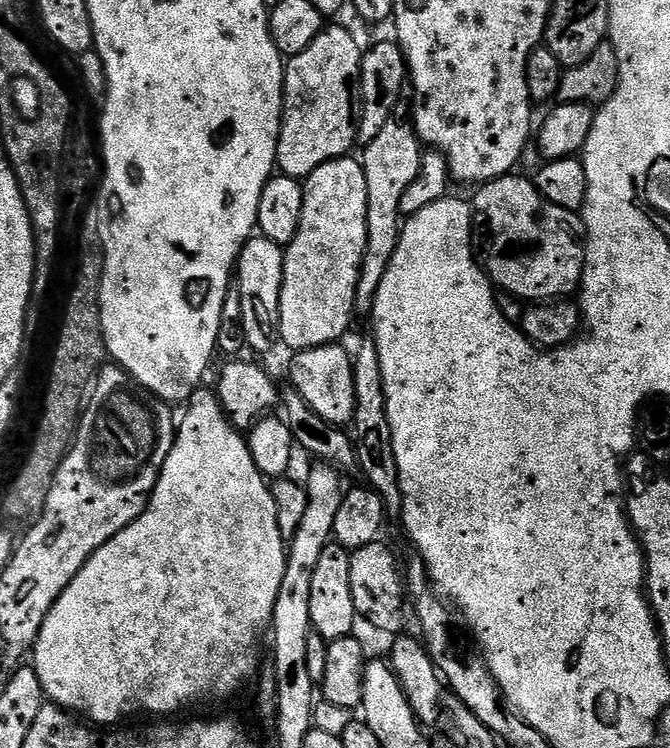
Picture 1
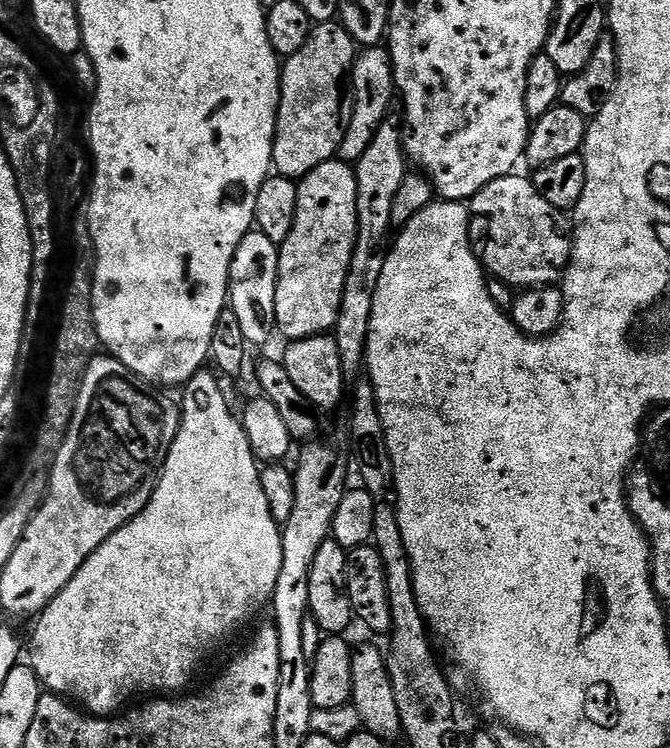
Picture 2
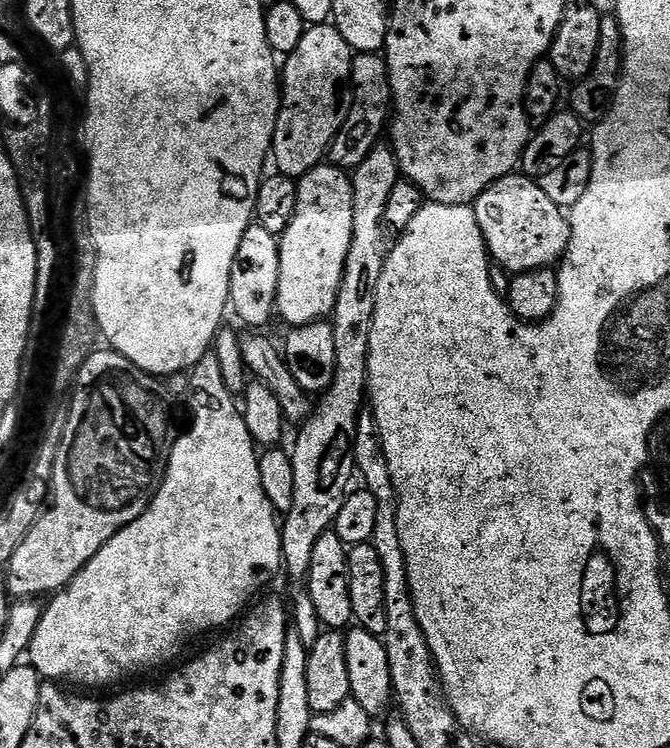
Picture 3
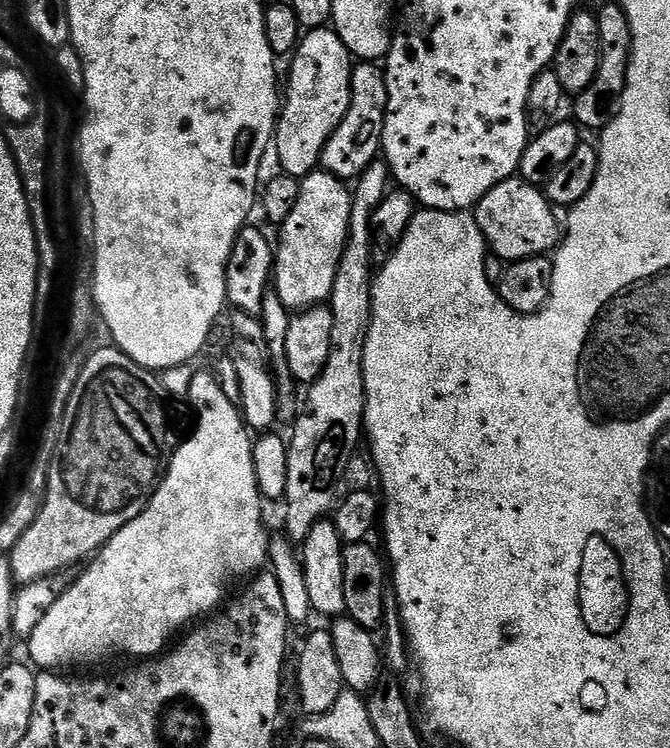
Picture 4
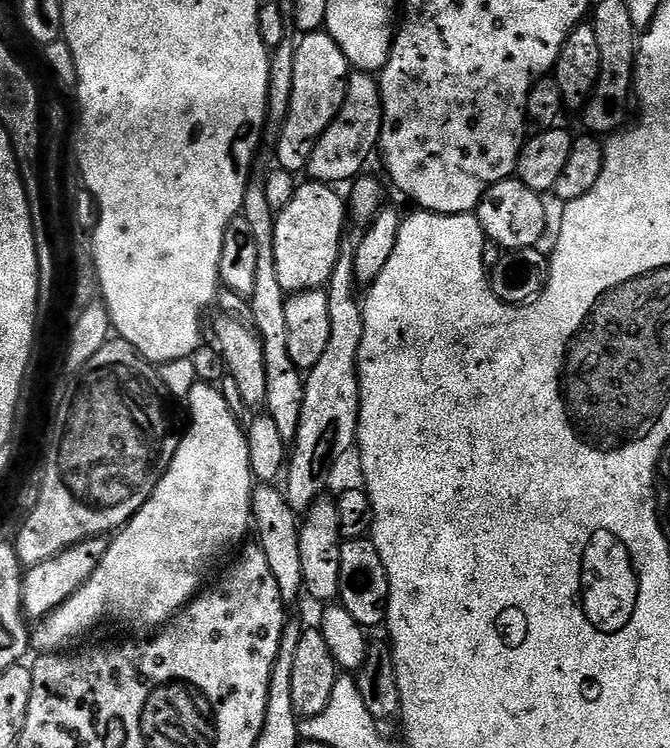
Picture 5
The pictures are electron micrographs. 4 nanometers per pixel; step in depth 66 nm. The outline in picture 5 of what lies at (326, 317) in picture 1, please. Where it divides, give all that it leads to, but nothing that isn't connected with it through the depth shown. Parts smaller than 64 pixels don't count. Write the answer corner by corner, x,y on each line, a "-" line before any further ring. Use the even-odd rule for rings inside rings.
315,182
301,183
296,189
294,198
281,212
275,213
274,226
274,267
278,270
278,283
285,294
309,292
311,288
323,289
328,283
330,274
340,257
340,249
345,243
344,216
346,220
346,200
339,196
337,189
330,184

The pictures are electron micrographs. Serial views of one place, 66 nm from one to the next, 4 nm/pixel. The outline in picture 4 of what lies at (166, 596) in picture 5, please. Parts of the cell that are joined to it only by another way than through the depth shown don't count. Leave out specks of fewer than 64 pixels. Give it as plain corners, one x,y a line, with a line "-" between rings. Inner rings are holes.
193,371
186,400
200,411
200,421
192,437
173,451
164,479
144,512
122,526
91,557
89,568
61,591
46,618
38,622
38,630
27,637
27,659
37,669
72,670
68,668
75,664
100,664
115,652
120,656
155,658
169,647
168,639
179,628
187,629
196,622
191,620
215,613
225,603
228,587
235,580
243,581
268,564
270,532
264,529
265,505
254,478
253,433
244,423
241,409
226,398
211,371

